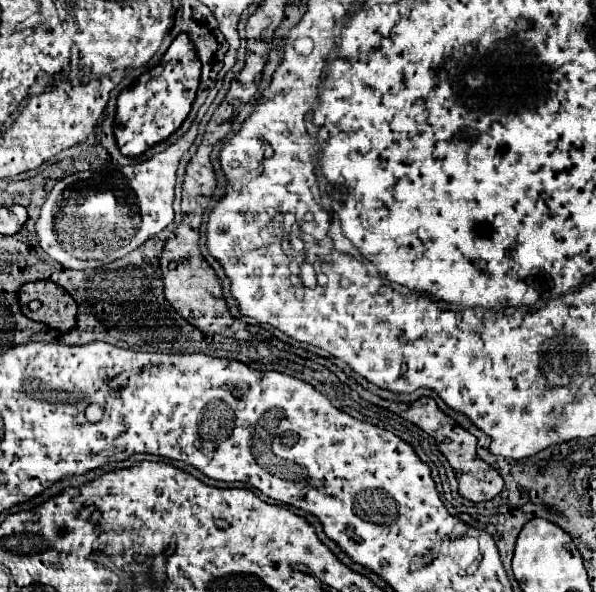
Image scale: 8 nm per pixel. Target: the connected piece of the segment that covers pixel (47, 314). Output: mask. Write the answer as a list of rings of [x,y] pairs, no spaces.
[[[33,281],[25,283],[19,291],[19,301],[41,301],[41,307],[31,313],[23,313],[25,317],[43,323],[51,329],[57,329],[61,333],[67,333],[75,327],[75,315],[77,315],[77,303],[71,299],[65,289],[55,285],[53,281]]]

